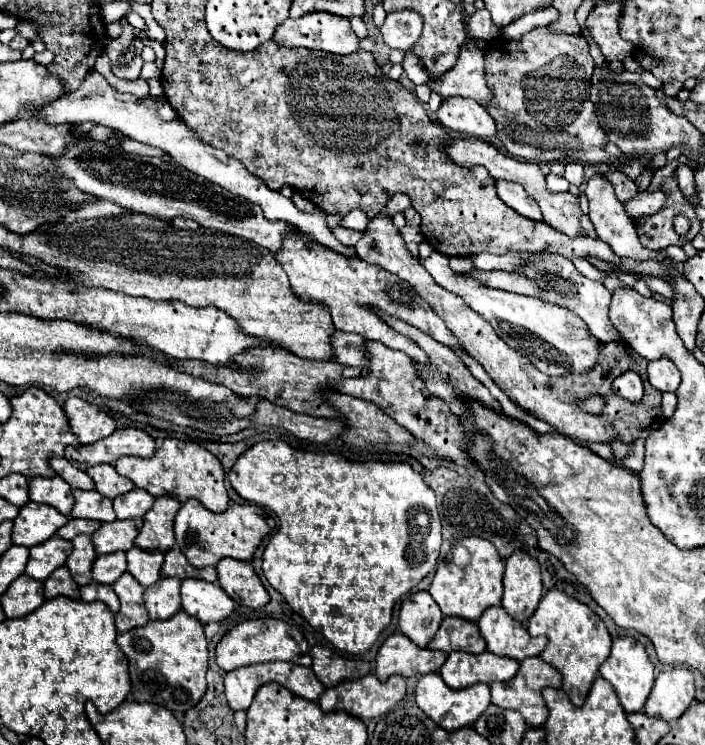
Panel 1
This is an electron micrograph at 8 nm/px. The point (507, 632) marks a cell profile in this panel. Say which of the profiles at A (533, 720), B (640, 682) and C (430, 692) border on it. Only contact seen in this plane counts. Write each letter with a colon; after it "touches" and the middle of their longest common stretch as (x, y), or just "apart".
A: touches (529, 656)
B: apart
C: apart

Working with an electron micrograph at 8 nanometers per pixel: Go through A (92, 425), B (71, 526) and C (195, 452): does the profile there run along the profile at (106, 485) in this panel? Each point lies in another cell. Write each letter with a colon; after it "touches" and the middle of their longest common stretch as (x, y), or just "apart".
A: apart
B: apart
C: touches (124, 476)

